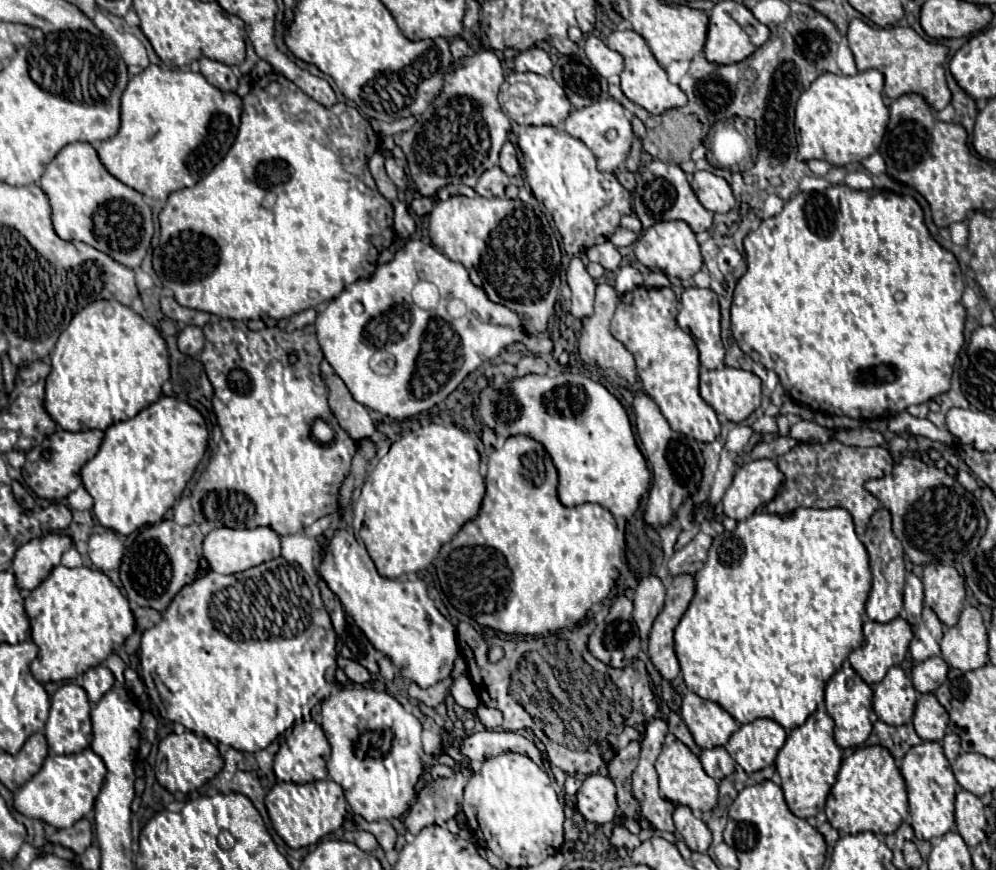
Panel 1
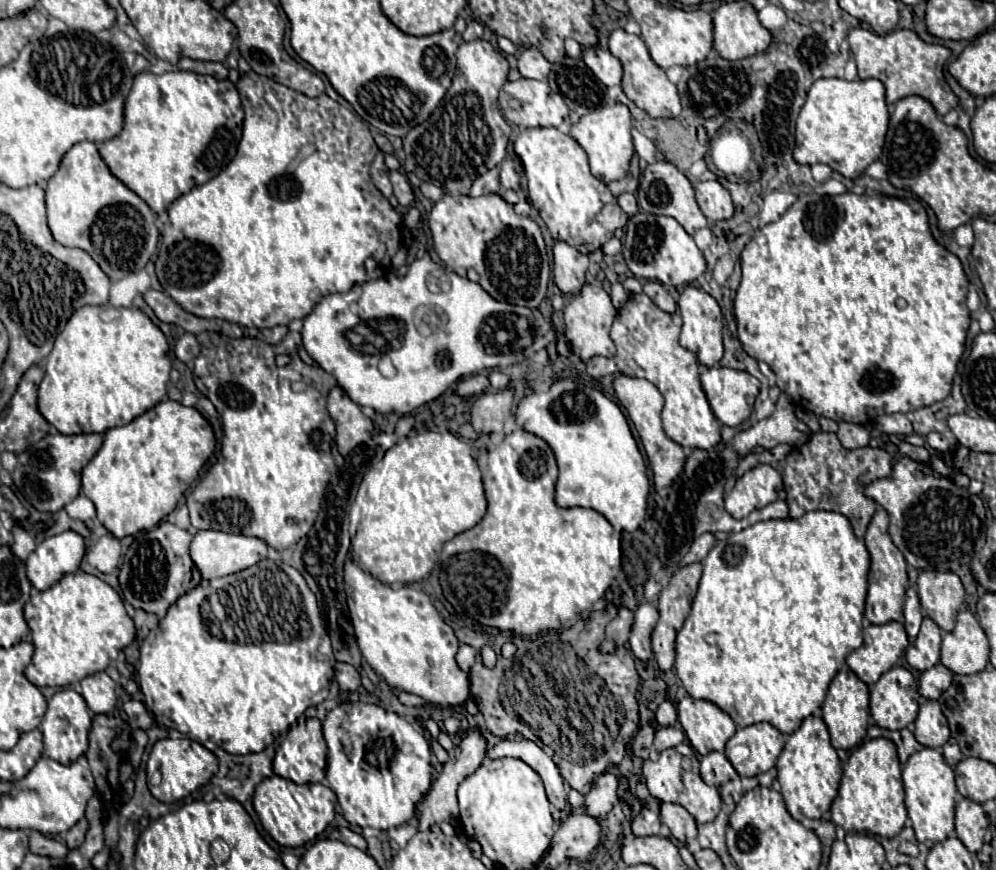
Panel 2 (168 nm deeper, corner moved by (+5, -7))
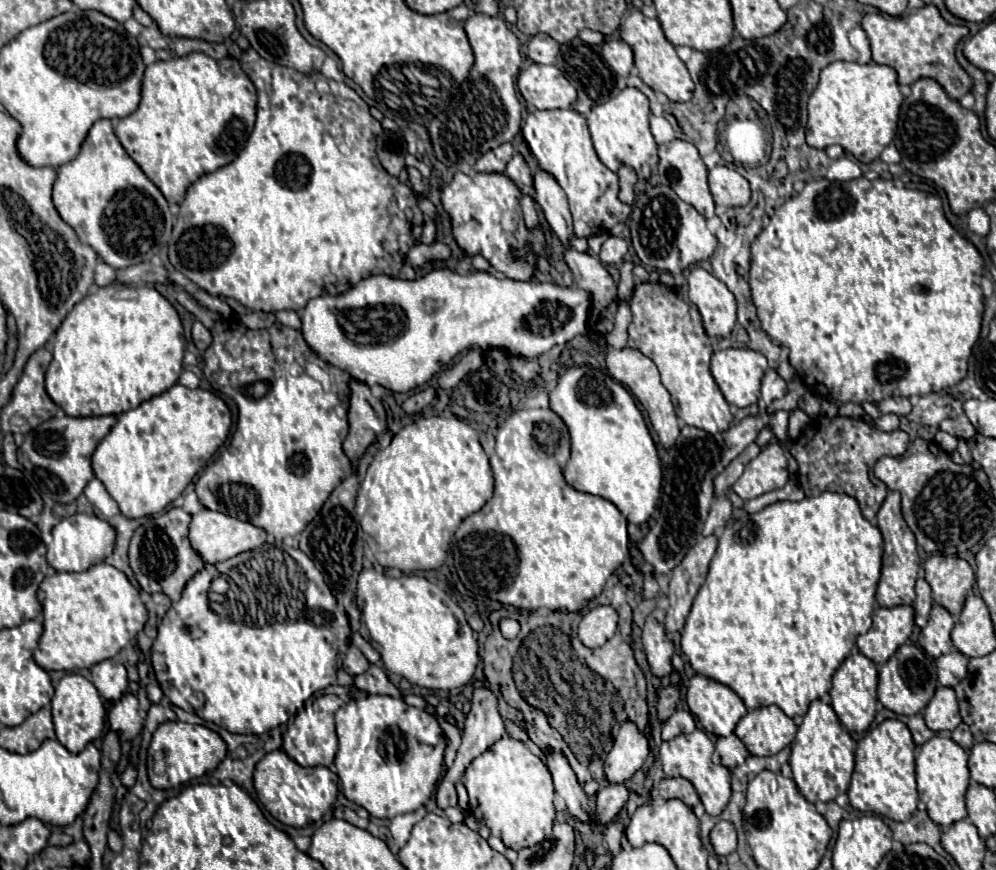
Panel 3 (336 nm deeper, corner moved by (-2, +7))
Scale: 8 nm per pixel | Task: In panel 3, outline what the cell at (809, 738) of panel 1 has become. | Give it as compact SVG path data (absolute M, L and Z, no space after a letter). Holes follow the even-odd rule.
M814 700L808 708L808 714L804 716L804 722L798 726L798 734L792 742L792 754L790 754L792 778L800 794L814 804L818 800L830 802L838 794L846 792L854 770L854 748L856 748L854 740L836 718L832 706L824 704L822 700Z

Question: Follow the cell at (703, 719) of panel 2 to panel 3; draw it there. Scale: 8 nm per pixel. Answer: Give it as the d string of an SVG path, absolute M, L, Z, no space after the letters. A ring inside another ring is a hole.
M696 674L696 676L690 678L686 702L688 702L690 712L694 714L694 718L700 722L700 726L708 734L714 734L714 736L730 736L734 732L738 720L748 712L746 706L744 706L744 702L740 700L740 696L734 690L730 690L728 686L724 686L720 682L704 678L700 674Z

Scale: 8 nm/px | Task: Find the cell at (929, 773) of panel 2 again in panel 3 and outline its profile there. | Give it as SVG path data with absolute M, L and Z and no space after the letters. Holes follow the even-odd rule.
M934 736L926 744L920 746L920 754L916 756L916 782L918 796L928 808L928 816L934 824L950 826L958 820L966 818L964 794L968 788L968 754L950 738Z

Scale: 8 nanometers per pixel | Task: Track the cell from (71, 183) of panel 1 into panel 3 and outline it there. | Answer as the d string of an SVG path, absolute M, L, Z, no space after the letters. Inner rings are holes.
M98 120L78 156L68 164L58 168L58 178L54 182L52 200L62 220L76 230L80 240L96 250L96 254L114 268L128 268L140 262L148 262L162 248L162 232L164 232L164 212L168 212L168 202L162 192L148 180L148 176L140 170L140 166L126 154L122 144L118 142L110 120Z

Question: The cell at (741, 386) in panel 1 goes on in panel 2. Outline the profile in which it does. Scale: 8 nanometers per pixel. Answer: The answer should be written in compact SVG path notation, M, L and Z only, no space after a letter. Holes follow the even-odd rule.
M705 368L701 372L701 386L707 394L707 400L711 404L713 414L727 426L739 426L741 422L745 422L749 418L749 414L753 412L753 402L759 394L759 380L747 372L741 370L733 370L733 368Z

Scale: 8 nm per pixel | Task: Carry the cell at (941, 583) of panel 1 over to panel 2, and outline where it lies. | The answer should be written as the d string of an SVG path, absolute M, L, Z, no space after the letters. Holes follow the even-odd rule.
M921 570L917 578L917 594L923 614L933 618L937 626L951 632L959 606L965 600L965 588L957 574L939 570Z

